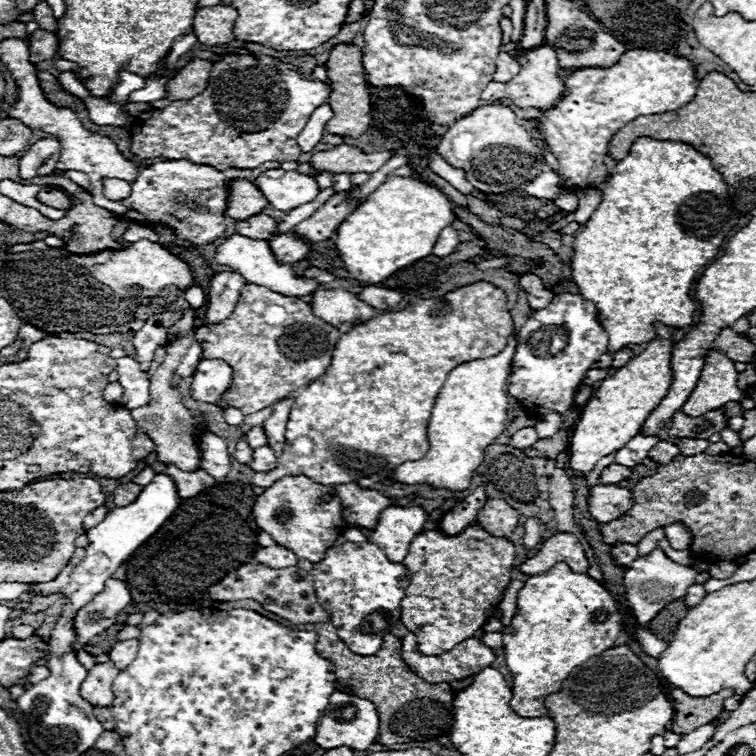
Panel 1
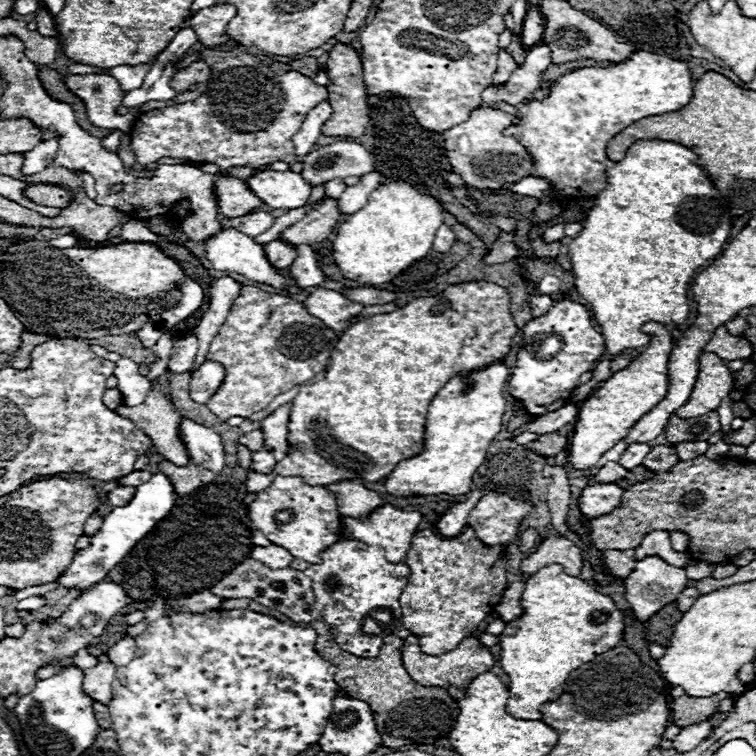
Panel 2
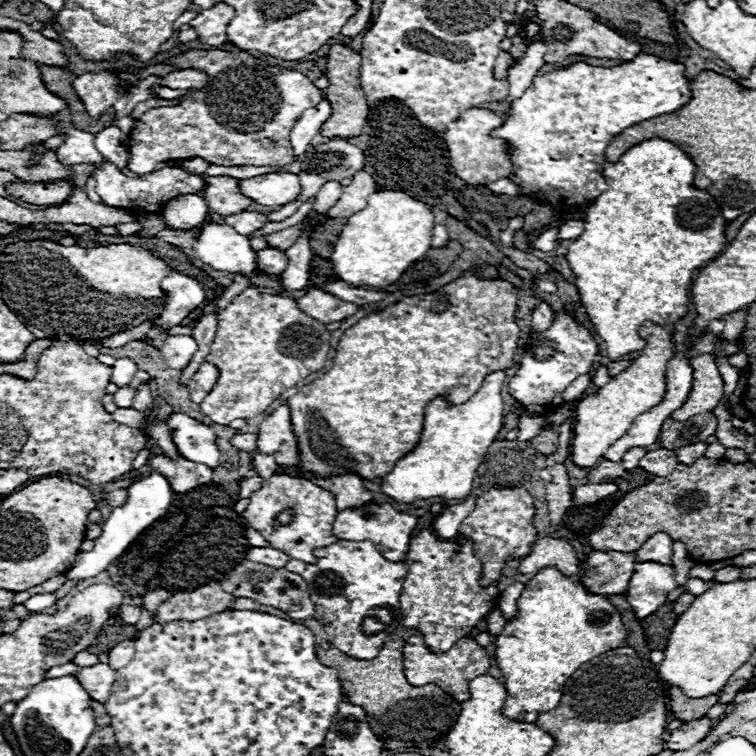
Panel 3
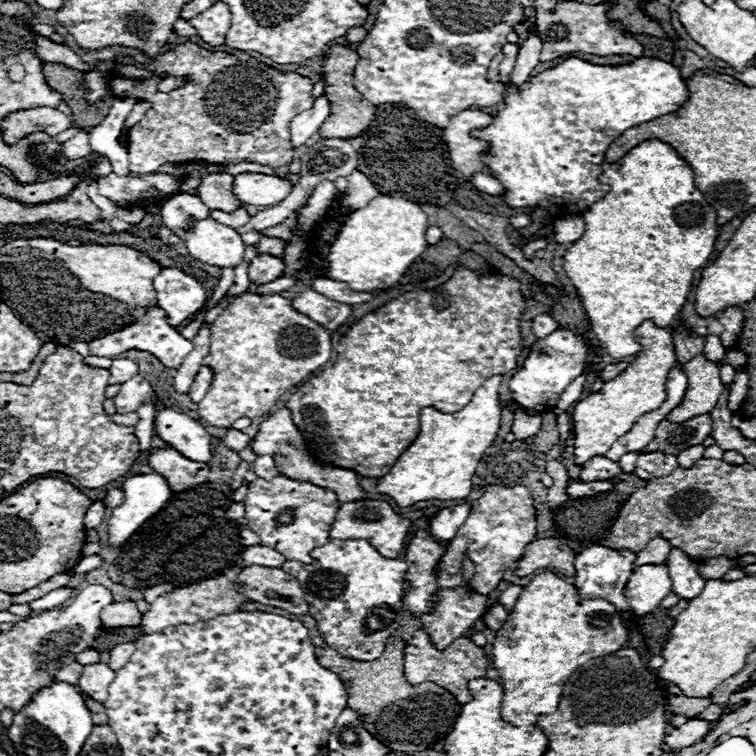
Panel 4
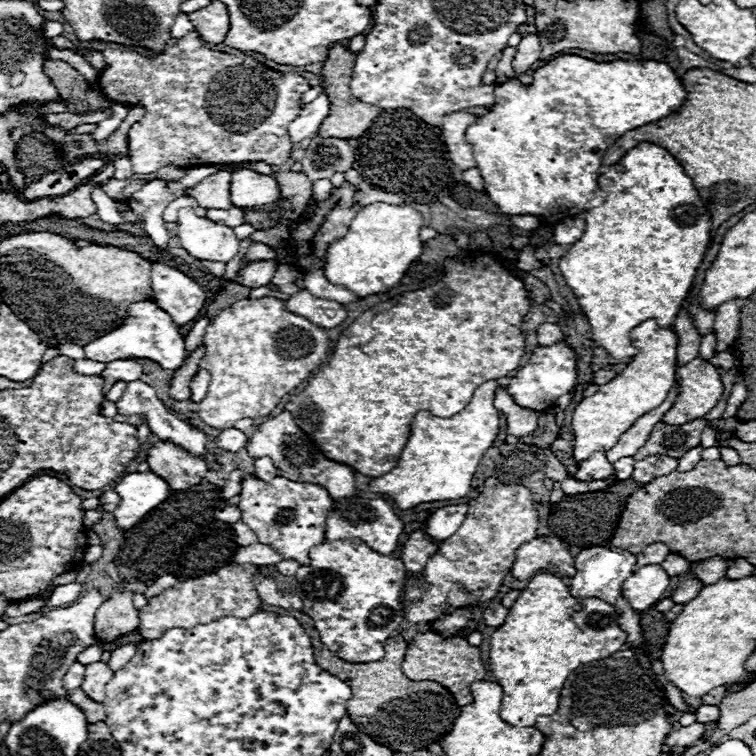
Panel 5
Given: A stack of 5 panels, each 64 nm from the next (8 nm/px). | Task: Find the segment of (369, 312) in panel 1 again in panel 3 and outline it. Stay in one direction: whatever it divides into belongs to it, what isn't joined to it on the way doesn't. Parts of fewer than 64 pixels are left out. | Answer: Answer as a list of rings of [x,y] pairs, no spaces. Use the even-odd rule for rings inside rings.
[[[318,288],[308,290],[302,298],[296,300],[296,304],[298,304],[298,308],[302,312],[306,312],[314,320],[322,322],[324,326],[328,326],[328,324],[340,324],[348,316],[356,314],[356,310],[358,310],[356,304],[348,304],[344,300],[338,300],[332,294],[322,292]]]

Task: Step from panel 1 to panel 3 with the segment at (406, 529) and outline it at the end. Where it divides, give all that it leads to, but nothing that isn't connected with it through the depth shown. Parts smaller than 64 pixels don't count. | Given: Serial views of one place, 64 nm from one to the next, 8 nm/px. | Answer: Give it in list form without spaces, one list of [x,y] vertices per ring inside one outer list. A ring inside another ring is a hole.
[[[364,504],[356,510],[342,510],[336,516],[336,524],[332,526],[332,534],[336,538],[346,538],[346,540],[370,540],[386,560],[400,562],[404,560],[404,554],[410,544],[412,530],[416,526],[416,516],[408,516],[402,512],[396,512],[390,504]]]

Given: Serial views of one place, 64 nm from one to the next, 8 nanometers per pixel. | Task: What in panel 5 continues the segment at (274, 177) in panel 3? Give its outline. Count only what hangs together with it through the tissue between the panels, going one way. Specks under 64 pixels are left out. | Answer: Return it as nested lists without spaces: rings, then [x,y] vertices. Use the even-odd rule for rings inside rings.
[[[240,168],[232,172],[230,200],[234,206],[266,206],[274,204],[278,198],[278,182],[272,176],[254,172],[250,168]]]

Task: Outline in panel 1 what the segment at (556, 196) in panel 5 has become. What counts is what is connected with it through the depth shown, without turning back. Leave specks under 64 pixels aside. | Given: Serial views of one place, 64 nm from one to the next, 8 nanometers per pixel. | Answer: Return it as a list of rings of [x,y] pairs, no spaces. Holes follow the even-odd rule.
[[[628,50],[614,66],[610,68],[582,68],[572,72],[566,78],[566,90],[560,100],[550,110],[536,112],[536,138],[544,140],[548,152],[554,154],[558,162],[558,170],[554,170],[560,178],[564,178],[566,188],[602,188],[606,182],[608,170],[604,166],[604,158],[608,154],[610,138],[628,122],[638,116],[648,114],[664,114],[682,108],[688,104],[696,94],[698,80],[694,76],[692,64],[686,58],[676,58],[666,52],[652,52],[652,50]]]

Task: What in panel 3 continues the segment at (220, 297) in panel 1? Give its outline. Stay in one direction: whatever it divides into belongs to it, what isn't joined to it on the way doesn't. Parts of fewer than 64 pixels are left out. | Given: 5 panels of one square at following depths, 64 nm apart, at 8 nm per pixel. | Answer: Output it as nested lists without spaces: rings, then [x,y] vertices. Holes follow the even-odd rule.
[[[210,314],[210,316],[206,316],[206,318],[202,318],[202,320],[196,324],[194,332],[192,332],[192,338],[194,338],[196,344],[198,344],[198,350],[194,352],[192,360],[188,362],[188,368],[182,370],[180,384],[188,386],[188,382],[192,380],[192,376],[198,372],[200,364],[204,362],[204,358],[206,358],[208,352],[210,352],[210,344],[212,344],[212,340],[214,340],[214,336],[216,336],[216,314]]]

